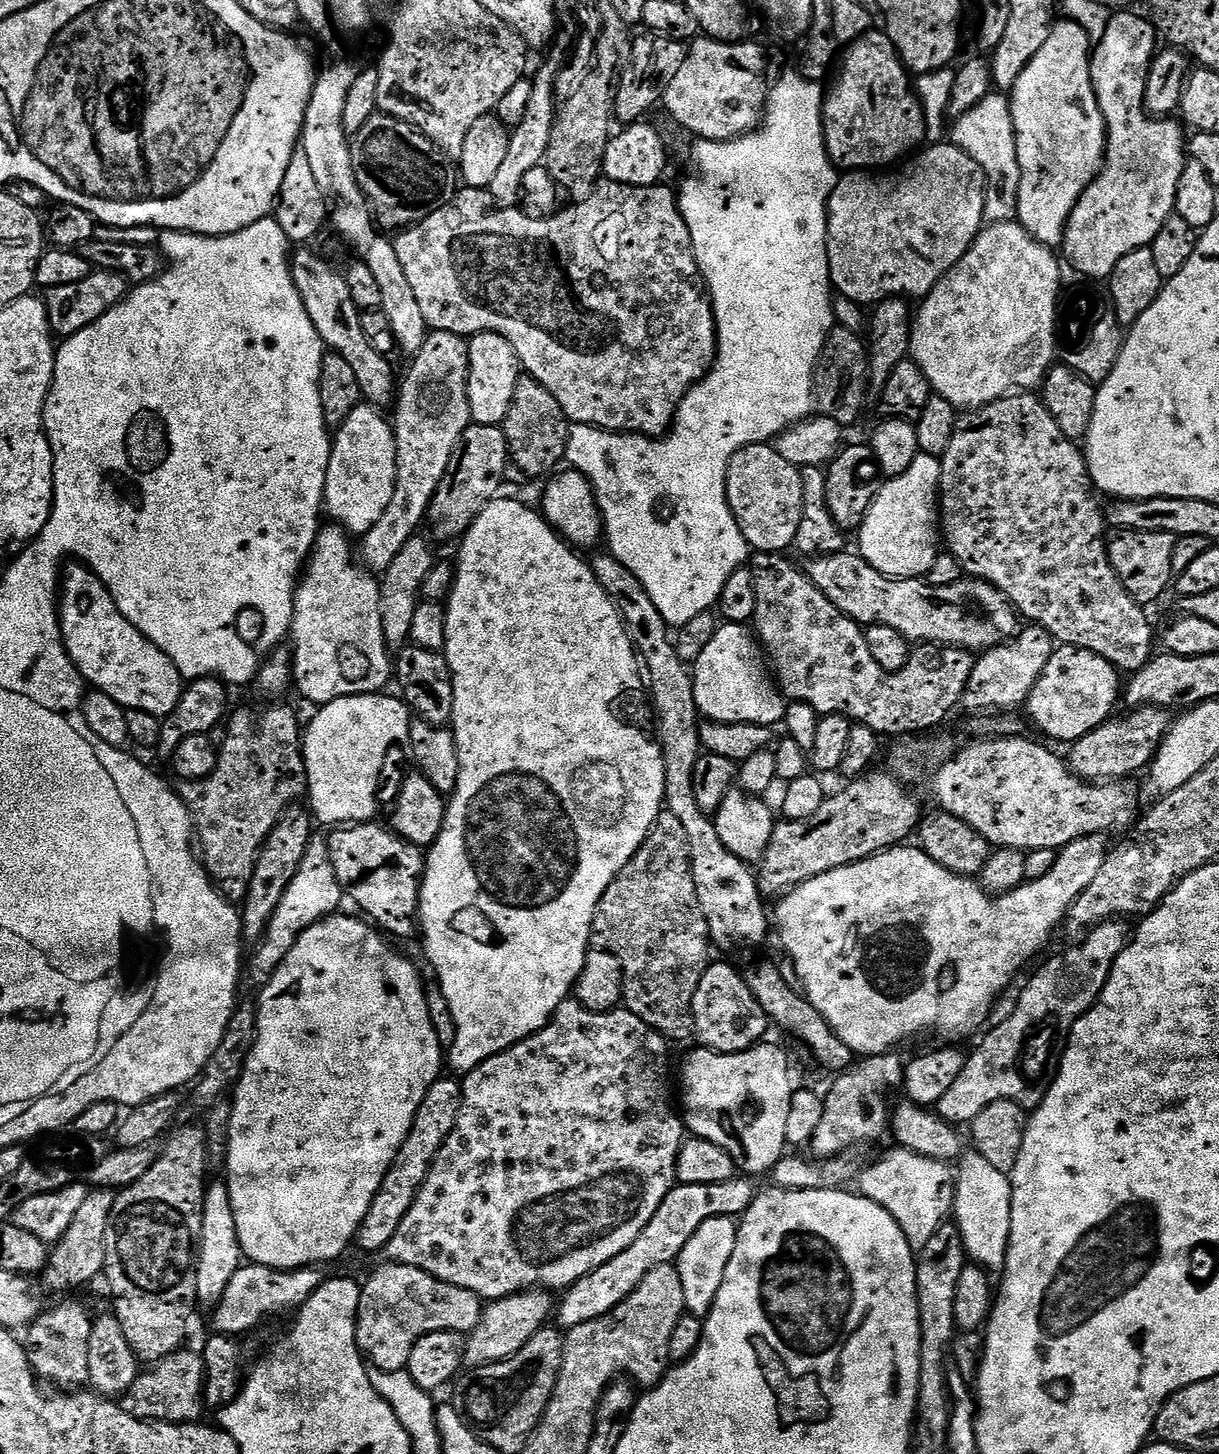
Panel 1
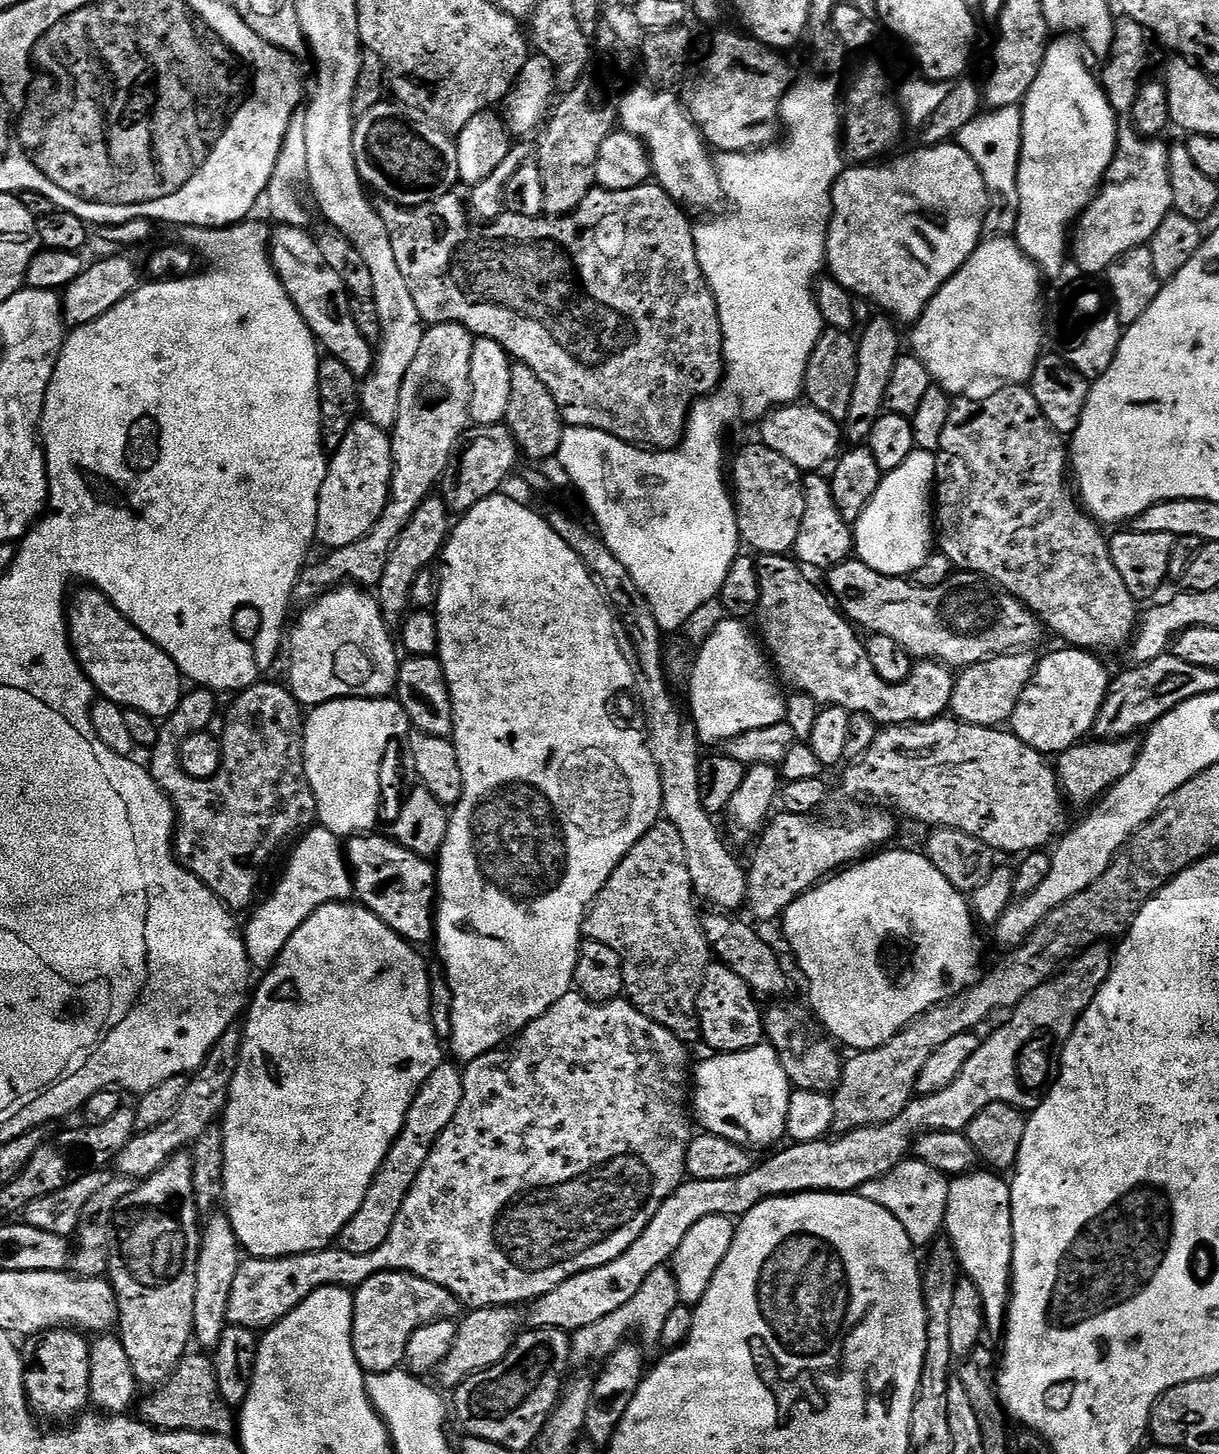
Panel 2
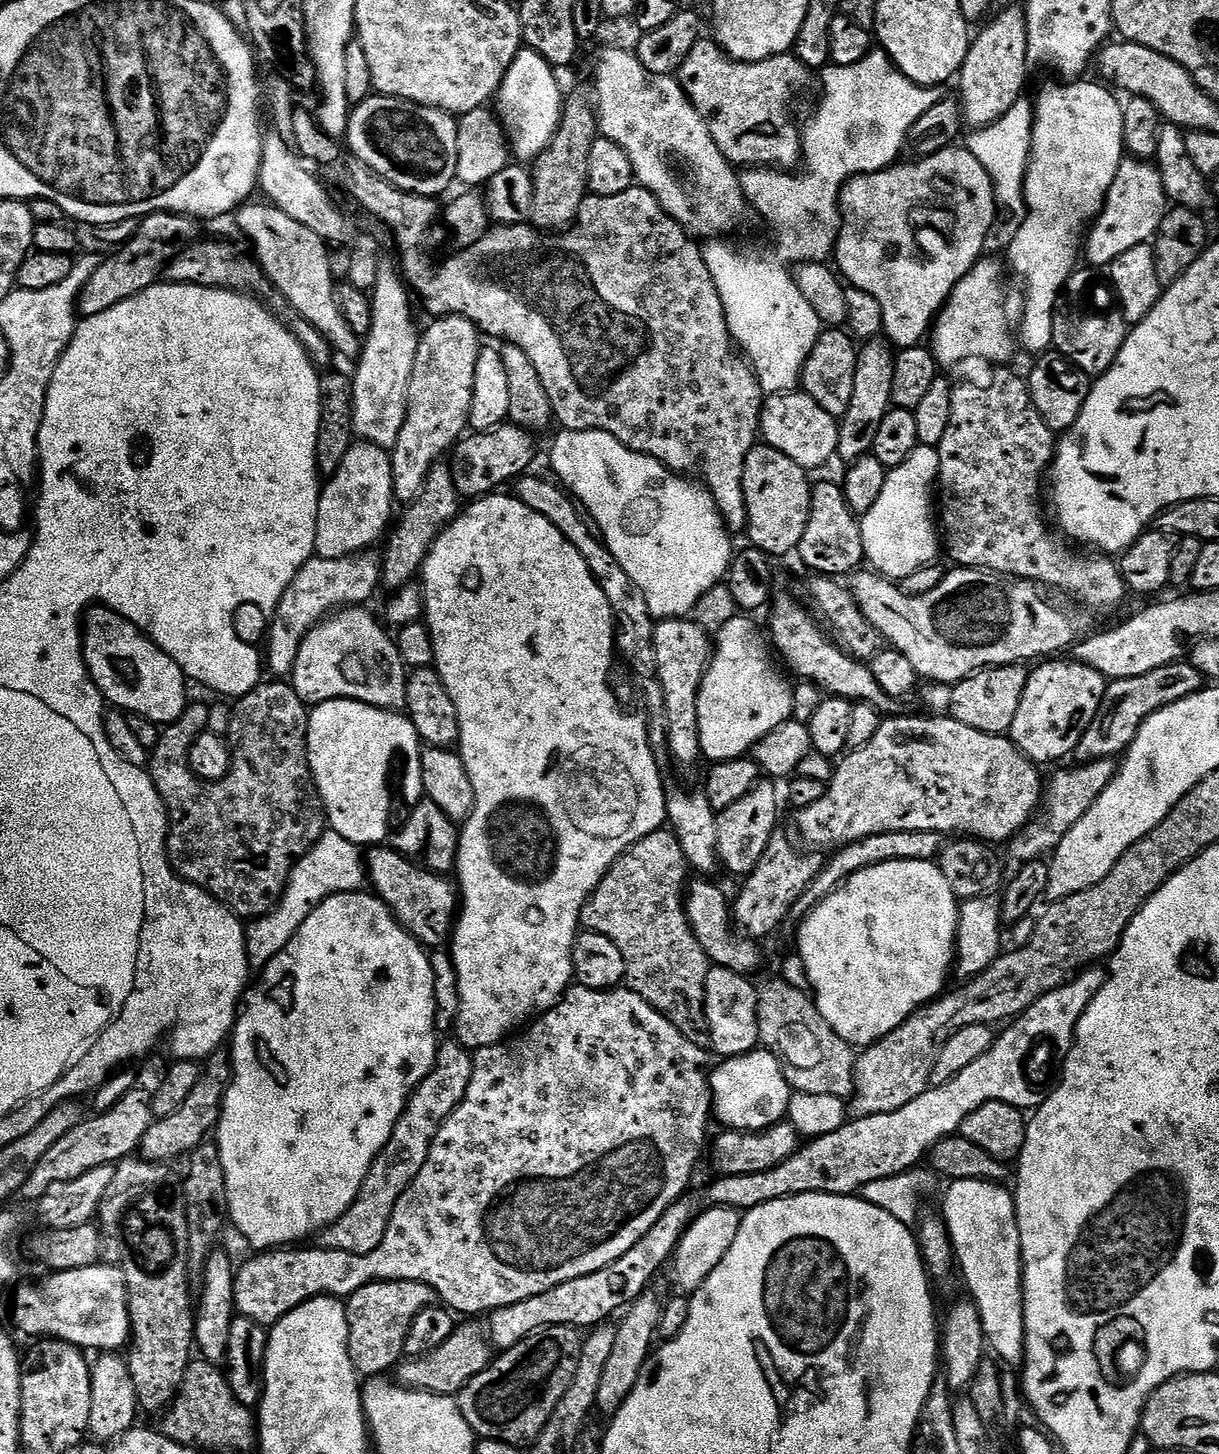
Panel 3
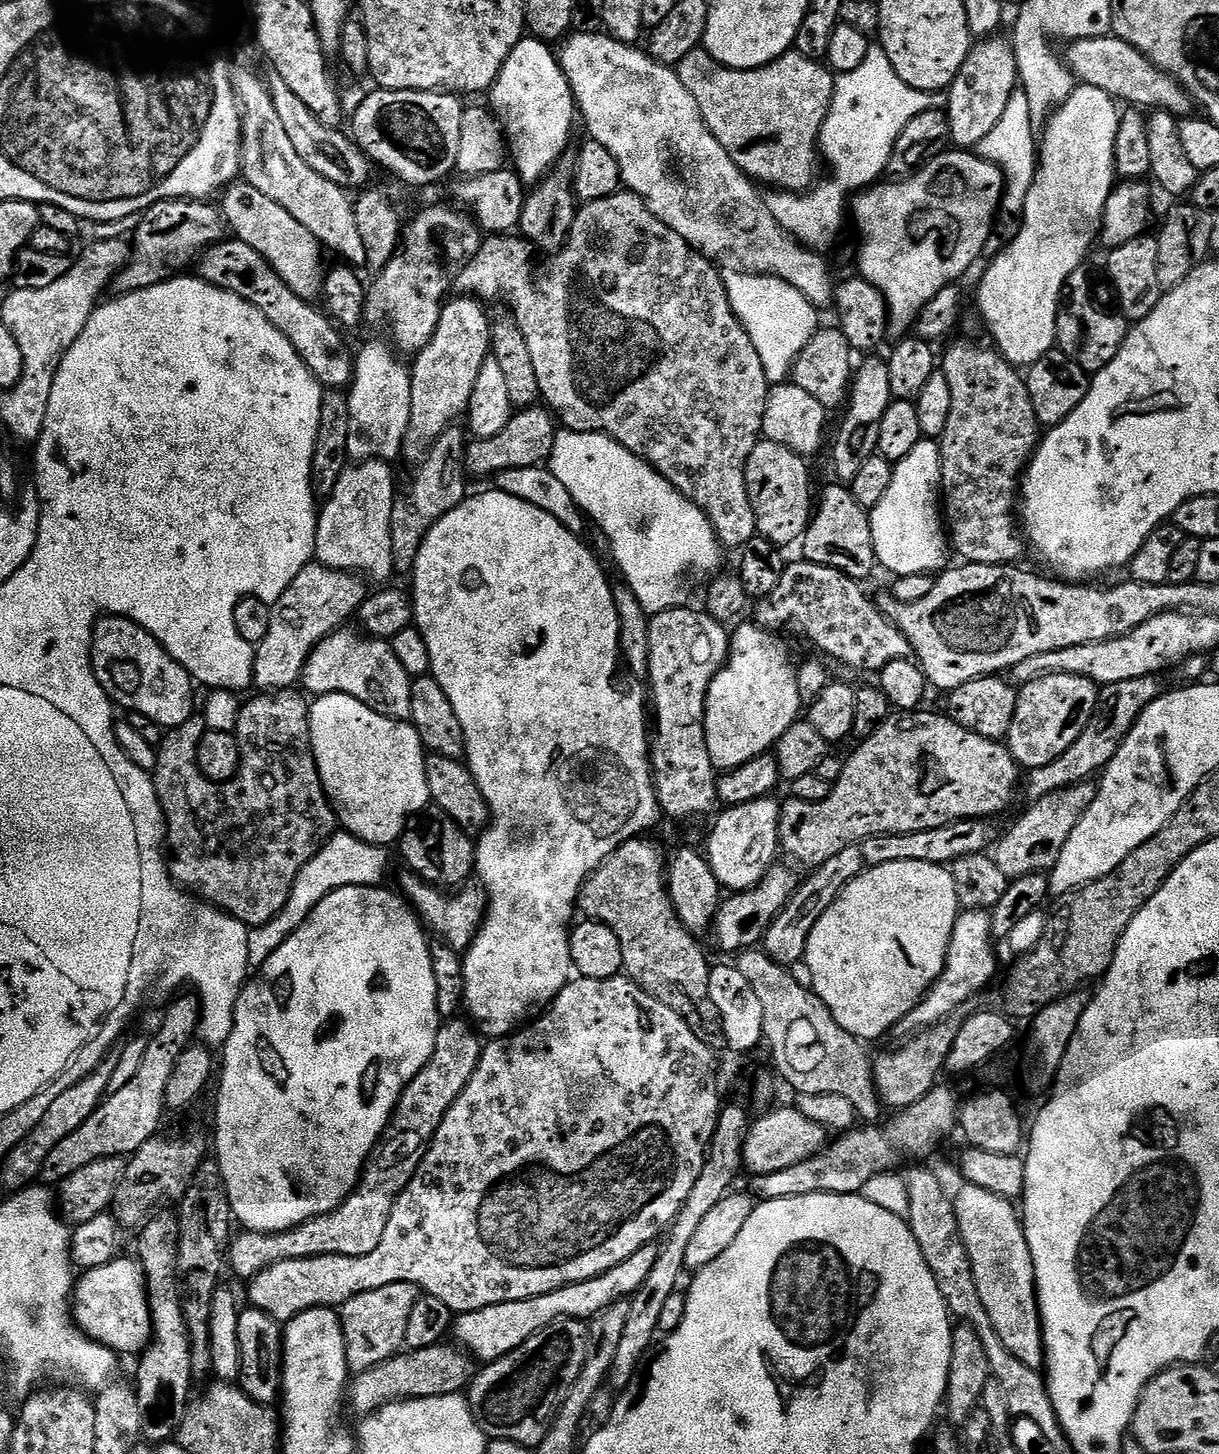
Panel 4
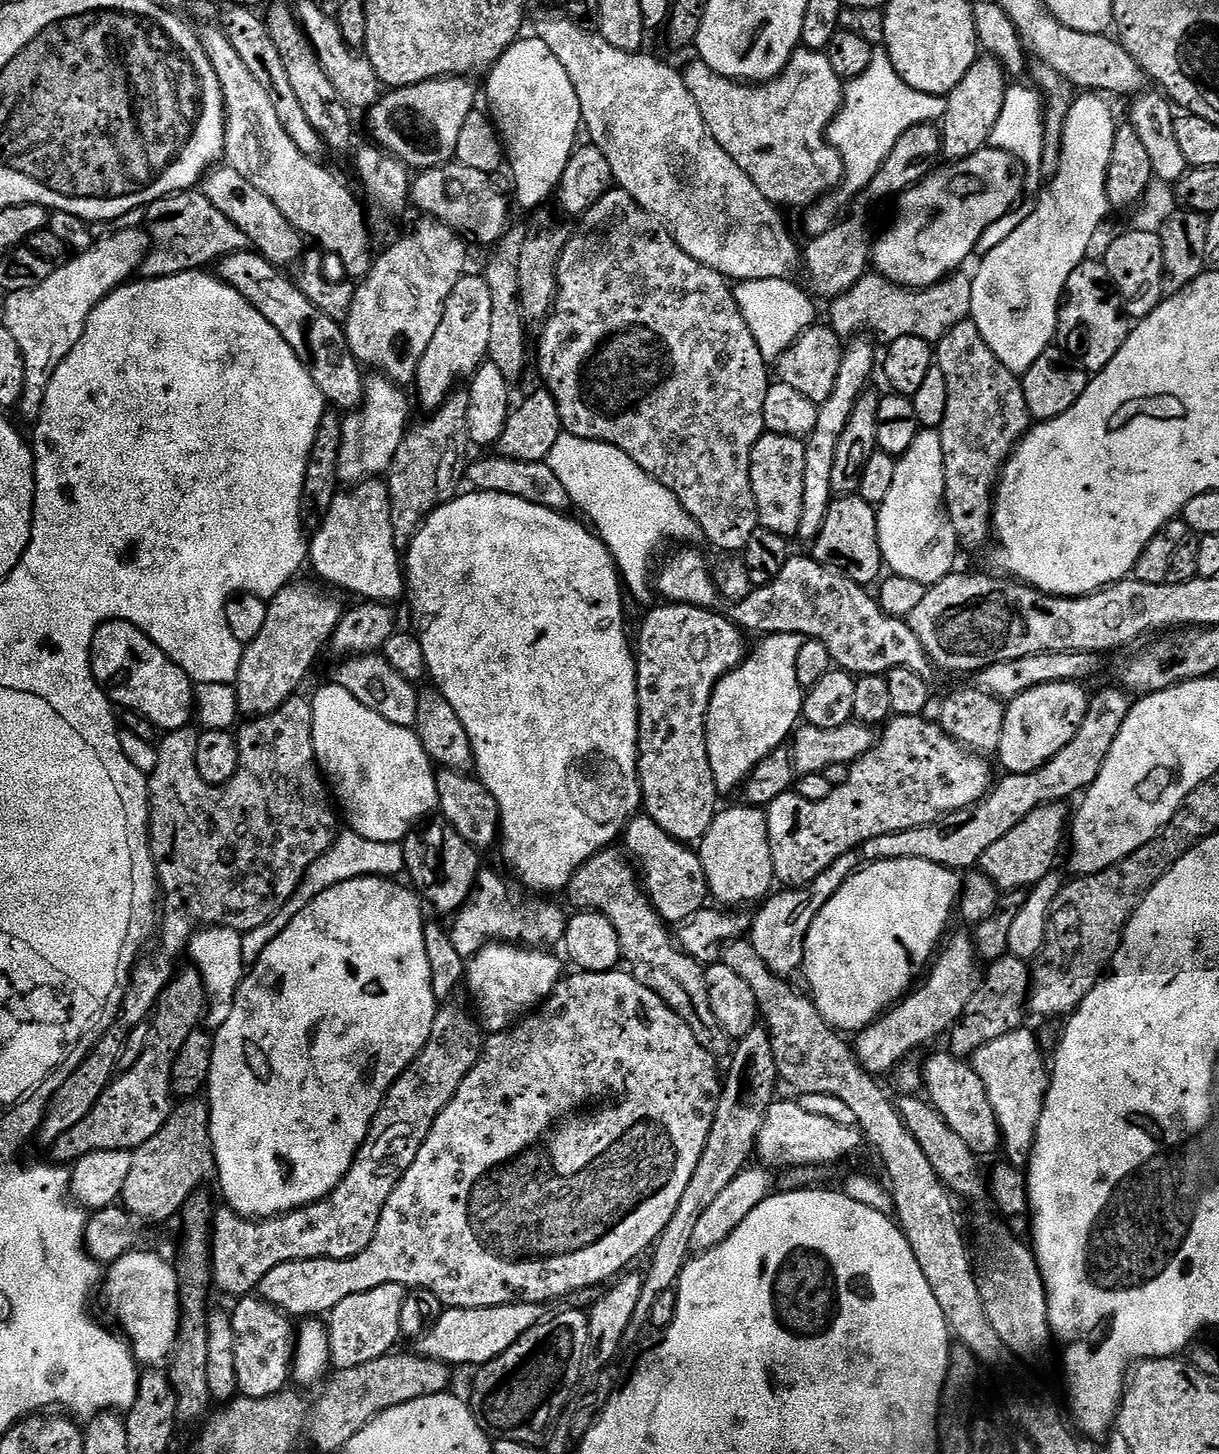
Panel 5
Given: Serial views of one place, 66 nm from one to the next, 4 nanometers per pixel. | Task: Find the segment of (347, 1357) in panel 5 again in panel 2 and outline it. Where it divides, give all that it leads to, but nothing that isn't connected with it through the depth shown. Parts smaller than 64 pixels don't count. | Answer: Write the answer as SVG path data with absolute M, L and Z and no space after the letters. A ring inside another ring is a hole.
M379 1272L354 1292L352 1341L354 1354L365 1373L395 1372L405 1363L406 1342L414 1330L439 1320L456 1320L461 1315L460 1300L450 1290L409 1272Z

